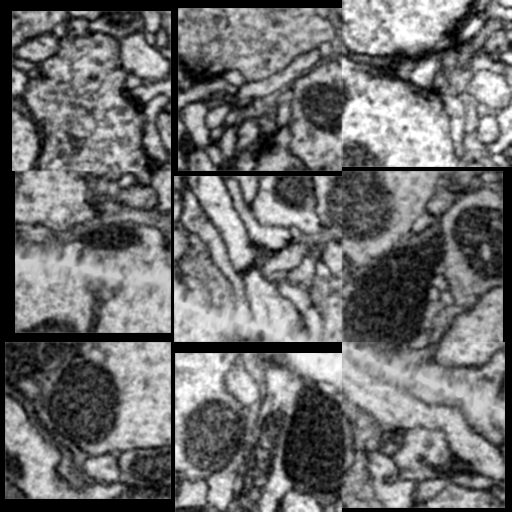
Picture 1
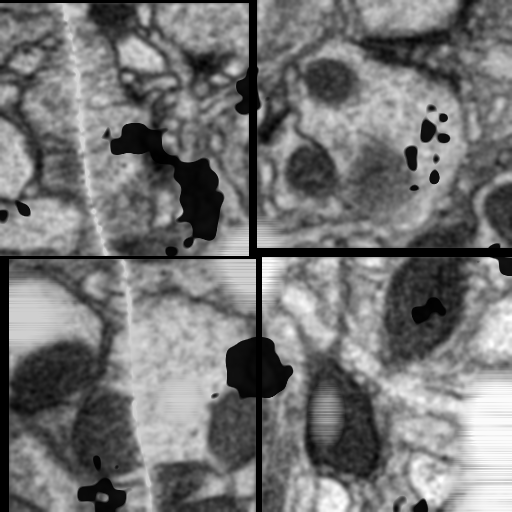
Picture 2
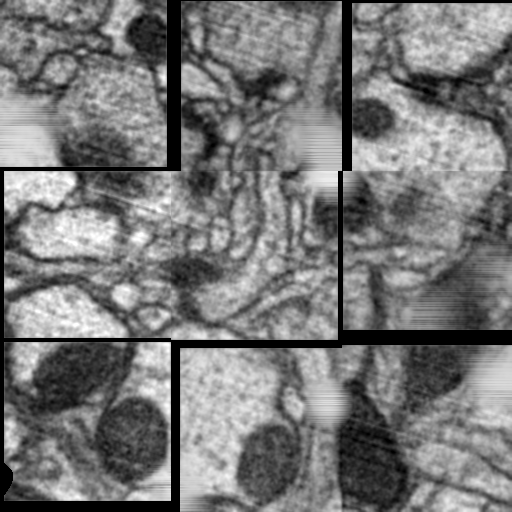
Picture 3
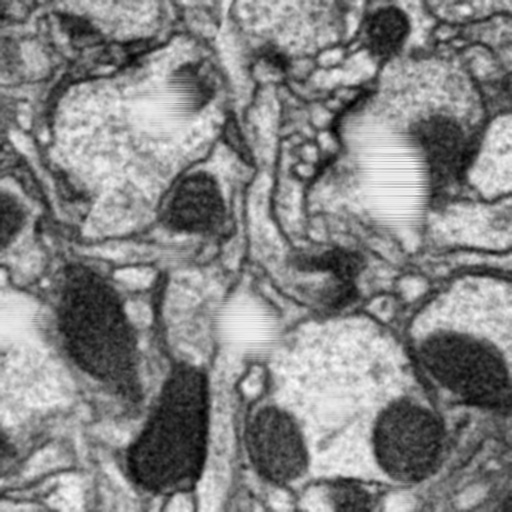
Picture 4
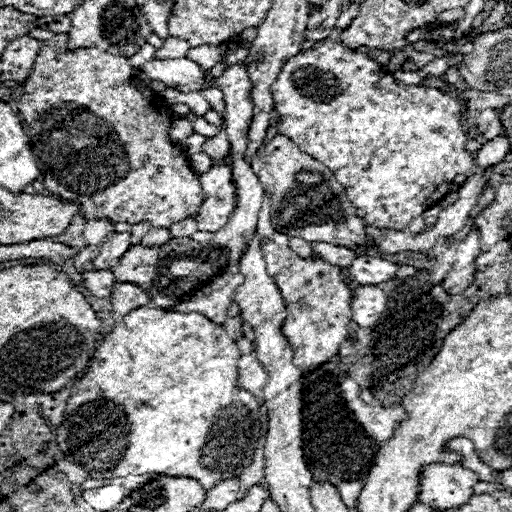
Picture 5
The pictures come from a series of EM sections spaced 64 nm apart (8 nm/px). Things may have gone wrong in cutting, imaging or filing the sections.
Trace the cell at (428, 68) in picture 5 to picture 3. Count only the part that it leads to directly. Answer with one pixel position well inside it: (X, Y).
(499, 73)

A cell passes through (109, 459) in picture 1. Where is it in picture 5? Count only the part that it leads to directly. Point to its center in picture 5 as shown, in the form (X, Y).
(109, 498)

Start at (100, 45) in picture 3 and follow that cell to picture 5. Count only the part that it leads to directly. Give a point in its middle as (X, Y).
(54, 24)

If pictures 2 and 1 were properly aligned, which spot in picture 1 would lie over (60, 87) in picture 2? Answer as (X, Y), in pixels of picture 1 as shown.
(64, 77)

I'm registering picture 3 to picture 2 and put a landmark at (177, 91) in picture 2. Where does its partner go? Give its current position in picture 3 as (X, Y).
(228, 116)

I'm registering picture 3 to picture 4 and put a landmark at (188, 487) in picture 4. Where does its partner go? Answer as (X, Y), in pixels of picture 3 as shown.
(347, 505)

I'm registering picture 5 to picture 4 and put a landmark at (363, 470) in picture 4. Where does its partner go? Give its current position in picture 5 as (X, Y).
(143, 462)

